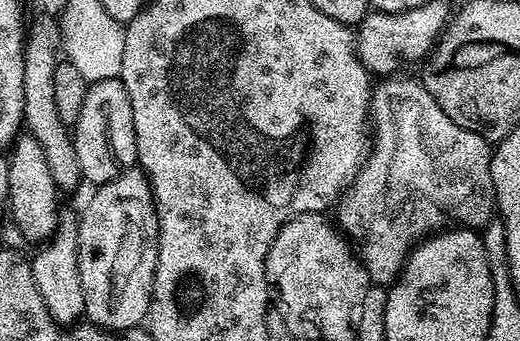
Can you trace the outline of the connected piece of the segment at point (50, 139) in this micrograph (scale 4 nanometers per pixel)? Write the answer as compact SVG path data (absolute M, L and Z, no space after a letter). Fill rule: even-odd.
M40 20L27 29L24 38L24 122L32 137L42 146L42 154L46 154L46 162L50 166L50 174L56 187L65 193L72 192L82 184L76 146L69 125L62 122L58 114L58 106L54 103L54 70L58 63L58 45L60 30L55 23Z

